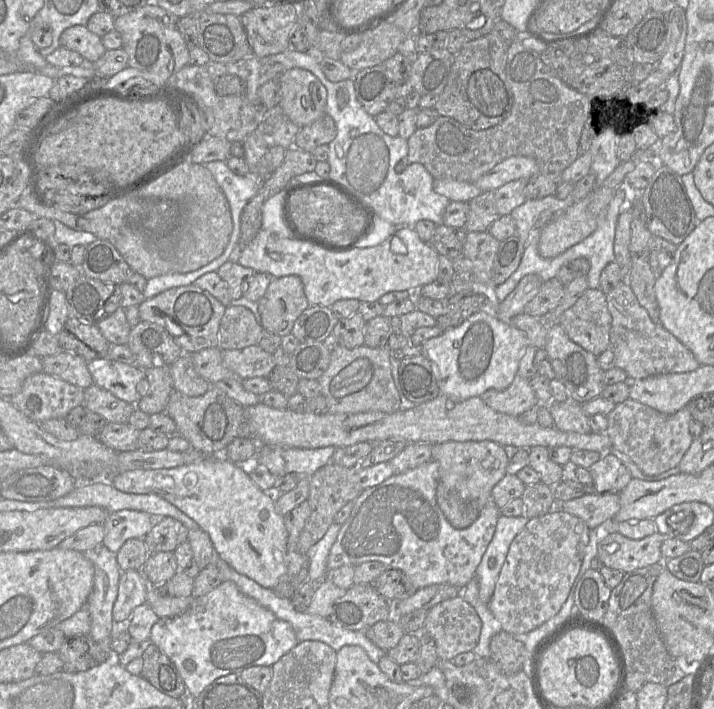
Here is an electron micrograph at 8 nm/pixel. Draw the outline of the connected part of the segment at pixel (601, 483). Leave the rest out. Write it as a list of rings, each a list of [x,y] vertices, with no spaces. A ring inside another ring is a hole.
[[[608,453],[589,469],[598,494],[619,494],[633,478],[629,470],[614,455]]]

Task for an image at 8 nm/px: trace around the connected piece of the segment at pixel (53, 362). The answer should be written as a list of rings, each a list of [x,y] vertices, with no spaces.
[[[60,351],[42,358],[43,371],[82,389],[93,384],[87,362],[78,354]]]

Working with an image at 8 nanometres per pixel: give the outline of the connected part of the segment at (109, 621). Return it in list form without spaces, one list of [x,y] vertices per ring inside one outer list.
[[[104,546],[85,552],[94,567],[93,588],[86,608],[91,618],[89,636],[104,648],[109,648],[113,626],[113,606],[117,598],[122,571],[117,554]]]

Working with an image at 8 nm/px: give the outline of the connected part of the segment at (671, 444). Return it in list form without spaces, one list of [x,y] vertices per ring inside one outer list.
[[[631,398],[617,404],[607,415],[606,434],[612,448],[627,455],[646,475],[657,475],[679,465],[694,437],[689,430],[692,415],[687,407],[666,415]]]

